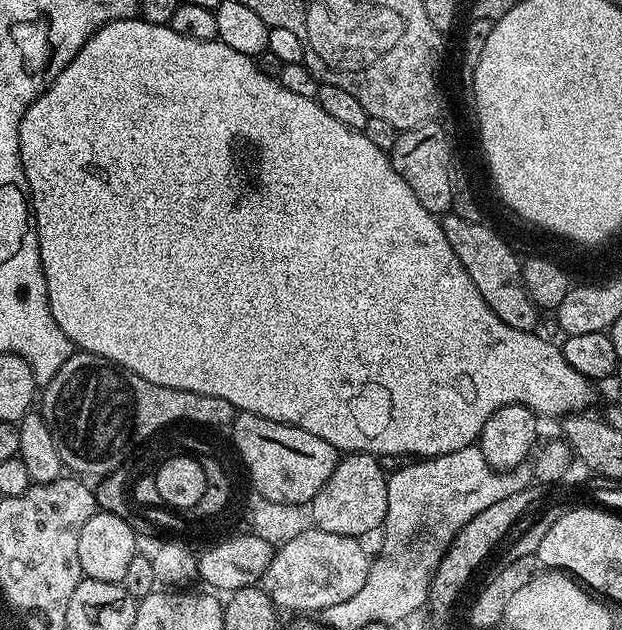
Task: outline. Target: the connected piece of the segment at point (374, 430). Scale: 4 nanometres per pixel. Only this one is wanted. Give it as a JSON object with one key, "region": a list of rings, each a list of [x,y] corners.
{"region":[[[137,17],[137,18],[121,18],[121,19],[120,19],[120,20],[116,20],[116,21],[115,21],[115,22],[105,22],[105,24],[104,24],[104,25],[103,25],[103,26],[101,26],[101,28],[99,28],[99,29],[98,29],[98,30],[96,30],[96,31],[94,31],[94,34],[93,34],[93,35],[92,35],[92,36],[91,36],[91,37],[90,37],[90,38],[89,38],[89,39],[88,39],[88,40],[87,40],[87,41],[86,41],[86,43],[85,43],[85,44],[84,44],[84,48],[80,48],[80,52],[76,52],[76,56],[75,56],[75,57],[74,57],[74,58],[73,58],[73,60],[72,60],[72,61],[70,61],[70,63],[69,63],[69,64],[68,64],[68,65],[66,65],[66,67],[64,67],[64,69],[62,69],[62,70],[61,70],[61,71],[60,71],[60,73],[59,73],[59,74],[57,74],[57,76],[55,76],[55,77],[54,77],[54,79],[53,79],[53,80],[52,80],[52,81],[51,81],[51,82],[50,82],[50,83],[49,83],[49,85],[47,85],[47,87],[46,87],[46,89],[45,89],[45,90],[43,90],[43,91],[42,91],[42,93],[41,93],[41,94],[39,94],[39,95],[38,95],[38,99],[36,99],[36,101],[34,101],[34,103],[32,103],[32,105],[30,105],[30,107],[29,107],[29,108],[27,108],[27,110],[26,110],[26,111],[25,111],[25,112],[24,112],[24,116],[23,116],[23,117],[22,117],[22,119],[21,119],[21,120],[20,120],[20,160],[21,160],[21,161],[22,161],[22,167],[23,167],[23,168],[24,168],[24,176],[25,176],[25,177],[26,177],[26,183],[27,183],[27,184],[28,184],[28,188],[29,188],[29,189],[30,189],[30,204],[31,204],[31,207],[32,207],[32,213],[33,213],[33,216],[34,216],[34,227],[36,227],[36,228],[37,228],[37,230],[38,230],[38,243],[39,243],[39,244],[40,244],[40,264],[41,264],[41,265],[42,265],[42,267],[43,267],[43,268],[44,268],[44,276],[45,276],[45,277],[46,277],[46,295],[47,295],[47,296],[48,296],[48,304],[49,304],[49,305],[50,305],[50,307],[51,307],[51,308],[52,308],[52,320],[56,320],[56,324],[60,324],[60,328],[61,328],[61,329],[62,329],[62,331],[63,331],[63,332],[64,332],[64,336],[68,336],[68,340],[69,340],[69,341],[70,341],[70,342],[73,342],[73,343],[74,343],[74,345],[75,345],[75,347],[77,347],[77,349],[78,349],[78,350],[79,350],[79,351],[82,351],[82,352],[85,352],[85,353],[87,353],[87,354],[95,354],[95,355],[96,355],[96,356],[100,356],[100,357],[101,357],[101,358],[107,358],[107,359],[108,359],[108,360],[109,360],[109,361],[110,361],[110,363],[112,363],[112,364],[113,364],[113,365],[115,365],[115,366],[117,366],[117,367],[119,367],[119,368],[121,368],[121,369],[123,369],[123,370],[131,370],[131,371],[132,371],[132,373],[133,373],[133,374],[135,374],[135,375],[136,375],[136,376],[140,376],[140,377],[141,377],[141,378],[143,378],[143,379],[144,379],[144,380],[148,380],[148,381],[149,381],[149,382],[151,382],[151,383],[152,383],[152,384],[160,384],[160,385],[161,385],[161,386],[163,386],[163,387],[164,387],[164,388],[180,388],[180,389],[181,389],[181,390],[183,390],[183,391],[184,391],[184,392],[200,392],[200,393],[201,393],[201,394],[207,394],[207,395],[208,395],[208,396],[220,396],[220,400],[228,400],[228,404],[232,404],[232,405],[233,405],[233,406],[234,406],[234,408],[235,408],[235,411],[238,411],[238,412],[241,412],[241,413],[244,413],[244,414],[255,414],[255,415],[256,415],[256,416],[264,416],[264,417],[265,417],[265,418],[267,418],[267,419],[268,419],[268,420],[272,420],[272,421],[273,421],[273,422],[287,422],[287,424],[288,424],[288,425],[289,425],[289,426],[295,426],[295,427],[296,427],[296,428],[304,428],[304,432],[312,432],[312,436],[320,436],[320,440],[328,440],[328,444],[332,444],[332,445],[333,445],[333,446],[334,446],[334,449],[335,449],[335,450],[337,450],[337,451],[339,451],[339,452],[349,452],[349,453],[352,453],[352,454],[372,454],[372,455],[375,455],[375,456],[379,456],[379,455],[382,455],[382,454],[399,454],[399,455],[401,455],[401,456],[408,456],[408,454],[414,454],[414,455],[410,455],[410,456],[413,456],[413,457],[414,457],[414,458],[415,458],[415,459],[426,459],[426,458],[436,458],[436,457],[438,457],[438,456],[440,456],[440,455],[441,455],[441,454],[444,454],[444,453],[450,453],[450,452],[456,452],[456,450],[457,450],[457,449],[460,449],[460,448],[464,448],[464,447],[465,447],[465,446],[473,446],[473,445],[475,445],[475,443],[477,443],[477,442],[478,442],[478,441],[479,441],[479,438],[480,438],[480,435],[481,435],[481,432],[482,432],[482,429],[483,429],[483,428],[484,428],[484,424],[485,424],[485,423],[486,423],[486,422],[487,422],[487,420],[489,420],[489,418],[490,418],[490,417],[491,417],[491,416],[493,416],[493,415],[494,415],[494,413],[496,413],[496,412],[497,412],[497,411],[498,411],[498,409],[499,409],[499,408],[500,408],[500,407],[501,407],[501,406],[510,406],[510,405],[520,405],[520,406],[526,406],[526,407],[527,407],[527,408],[529,408],[529,410],[532,410],[532,411],[534,411],[534,413],[535,413],[535,414],[537,414],[537,415],[539,415],[539,416],[541,416],[541,417],[542,417],[542,418],[543,418],[543,419],[546,419],[546,418],[556,418],[556,420],[558,420],[558,419],[561,419],[561,418],[562,418],[562,417],[563,417],[563,416],[567,416],[567,415],[571,415],[571,414],[576,414],[576,413],[579,413],[579,412],[586,412],[586,411],[589,411],[589,410],[590,410],[590,409],[591,409],[591,408],[589,408],[589,406],[590,406],[590,405],[592,405],[592,404],[593,404],[593,402],[594,402],[594,386],[595,386],[595,383],[594,383],[594,382],[593,382],[593,381],[591,381],[591,379],[589,379],[589,378],[585,378],[585,377],[584,377],[584,376],[580,376],[580,372],[576,372],[576,368],[572,368],[572,364],[568,364],[568,360],[564,360],[564,356],[563,356],[563,355],[562,355],[562,351],[561,351],[561,349],[559,349],[559,347],[558,347],[558,346],[557,346],[557,345],[555,345],[555,343],[554,343],[554,346],[553,346],[553,344],[552,344],[552,343],[550,343],[550,342],[549,342],[549,340],[548,340],[548,339],[546,339],[546,338],[541,338],[541,336],[540,336],[540,335],[538,335],[538,332],[531,332],[531,331],[529,331],[529,330],[517,330],[517,329],[516,329],[516,328],[512,328],[512,327],[511,327],[511,326],[509,326],[509,325],[508,325],[508,324],[504,324],[504,323],[503,323],[503,322],[502,322],[502,321],[501,321],[501,320],[500,320],[500,316],[496,316],[496,312],[492,312],[492,308],[488,308],[488,304],[487,304],[487,303],[486,303],[486,301],[485,301],[485,300],[484,300],[484,296],[480,296],[480,292],[476,292],[476,284],[472,284],[472,276],[468,276],[468,272],[464,272],[464,264],[460,264],[460,260],[456,260],[456,252],[452,252],[452,244],[448,244],[448,236],[444,236],[444,232],[443,232],[443,231],[442,231],[442,223],[441,223],[441,221],[439,221],[439,219],[438,219],[438,218],[437,218],[437,217],[435,217],[435,215],[433,215],[433,214],[430,214],[430,213],[429,213],[429,212],[428,212],[428,211],[426,211],[426,210],[425,210],[425,209],[424,209],[424,207],[423,207],[423,205],[421,205],[421,204],[420,204],[420,201],[419,201],[419,200],[416,200],[416,196],[414,196],[414,195],[413,195],[413,192],[412,192],[412,190],[411,190],[411,188],[408,188],[408,184],[406,184],[406,183],[405,183],[405,182],[404,182],[404,180],[402,180],[402,179],[401,179],[401,176],[399,176],[399,175],[398,175],[398,174],[397,174],[397,172],[396,172],[396,168],[392,168],[392,167],[391,167],[391,166],[390,166],[390,155],[389,155],[389,153],[387,153],[387,151],[384,151],[384,150],[381,150],[381,149],[380,149],[380,148],[376,148],[376,144],[372,144],[372,140],[368,140],[368,136],[367,136],[367,135],[366,135],[366,134],[365,134],[365,133],[364,133],[364,132],[363,132],[363,131],[361,131],[361,130],[349,130],[349,129],[348,129],[348,128],[344,128],[344,124],[339,124],[339,122],[337,122],[337,120],[336,120],[336,119],[335,119],[335,118],[334,118],[334,117],[333,117],[333,116],[328,116],[328,112],[324,112],[324,108],[320,108],[320,104],[319,104],[319,103],[318,103],[318,102],[317,102],[317,101],[316,101],[316,100],[315,100],[315,99],[313,99],[313,98],[309,98],[309,97],[308,97],[308,96],[299,96],[299,95],[297,95],[297,94],[294,94],[294,93],[292,93],[292,92],[288,92],[288,88],[284,88],[284,84],[280,84],[280,83],[279,83],[279,82],[278,82],[278,80],[277,80],[277,78],[273,78],[273,77],[272,77],[272,76],[268,76],[268,75],[267,75],[267,74],[265,74],[265,73],[264,73],[264,71],[263,71],[263,70],[261,70],[261,69],[260,69],[260,68],[259,68],[259,67],[258,67],[258,64],[257,64],[257,61],[255,61],[255,59],[254,59],[254,58],[253,58],[253,57],[251,57],[251,55],[248,55],[248,54],[241,54],[241,53],[240,53],[240,52],[236,52],[236,48],[228,48],[228,44],[224,44],[224,43],[223,43],[223,42],[219,42],[219,41],[217,41],[217,40],[215,40],[215,41],[213,41],[213,42],[201,42],[201,41],[200,41],[200,40],[188,40],[188,36],[180,36],[180,35],[179,35],[179,34],[177,34],[177,33],[176,33],[176,32],[172,32],[172,31],[171,31],[171,30],[170,30],[170,27],[169,27],[169,26],[157,26],[157,25],[156,25],[156,24],[148,24],[148,23],[147,23],[147,22],[143,22],[143,21],[142,21],[142,19],[141,19],[141,17]]]}

